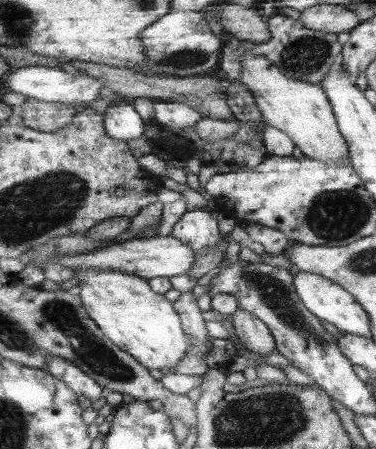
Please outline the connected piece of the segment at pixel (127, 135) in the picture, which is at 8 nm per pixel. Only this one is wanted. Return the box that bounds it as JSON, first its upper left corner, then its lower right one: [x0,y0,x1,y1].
[104,102,146,142]

